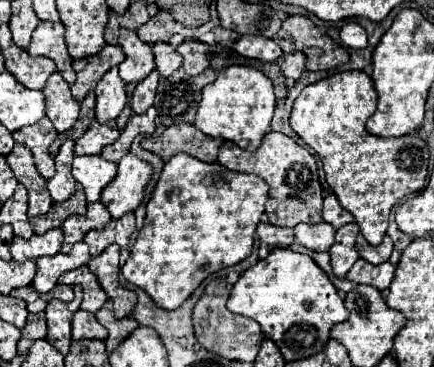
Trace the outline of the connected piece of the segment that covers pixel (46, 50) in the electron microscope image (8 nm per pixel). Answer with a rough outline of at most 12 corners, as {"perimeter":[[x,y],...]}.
{"perimeter":[[41,21],[27,51],[53,59],[75,81],[73,59],[59,21]]}

